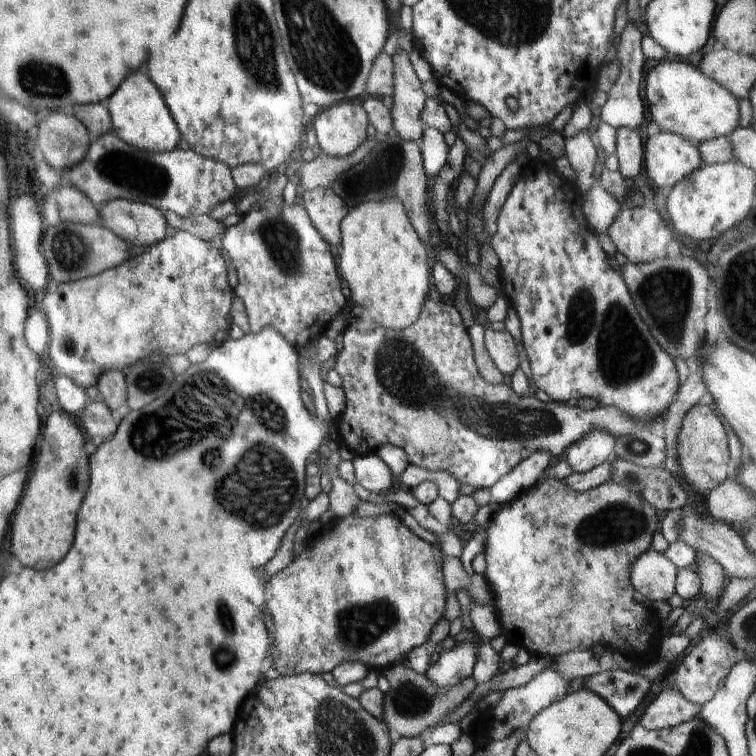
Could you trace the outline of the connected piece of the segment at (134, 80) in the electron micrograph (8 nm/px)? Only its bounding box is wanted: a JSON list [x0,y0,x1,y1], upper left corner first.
[105,72,181,153]

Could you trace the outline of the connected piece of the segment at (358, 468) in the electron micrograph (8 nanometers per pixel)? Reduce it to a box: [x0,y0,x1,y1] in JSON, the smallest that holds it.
[354,454,395,494]

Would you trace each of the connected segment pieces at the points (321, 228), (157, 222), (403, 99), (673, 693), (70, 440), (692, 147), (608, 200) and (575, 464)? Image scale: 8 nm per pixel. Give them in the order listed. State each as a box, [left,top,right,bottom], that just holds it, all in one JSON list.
[[299,190,350,250],[99,200,166,249],[391,50,426,143],[639,688,702,734],[12,409,91,570],[644,131,704,192],[580,181,621,234],[566,430,615,473]]

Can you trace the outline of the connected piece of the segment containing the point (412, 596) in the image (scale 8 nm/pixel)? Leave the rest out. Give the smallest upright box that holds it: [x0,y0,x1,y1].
[266,512,449,676]

